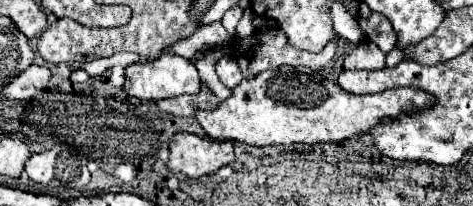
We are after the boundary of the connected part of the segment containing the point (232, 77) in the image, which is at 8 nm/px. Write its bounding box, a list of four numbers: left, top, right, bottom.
[216,56,242,88]

